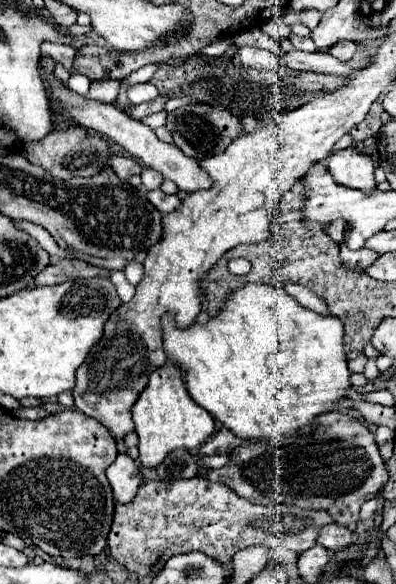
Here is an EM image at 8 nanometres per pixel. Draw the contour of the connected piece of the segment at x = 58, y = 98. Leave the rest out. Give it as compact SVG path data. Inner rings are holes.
M38 63L38 69L40 69L42 81L48 85L52 105L56 105L56 107L60 109L60 113L62 113L68 121L72 121L72 123L76 123L76 125L80 125L80 127L86 127L86 129L90 129L90 131L96 131L96 133L100 133L100 135L106 135L108 139L112 139L114 143L118 143L120 147L124 147L128 153L132 153L134 157L142 159L144 165L148 165L148 167L160 171L166 179L172 179L172 181L178 185L178 189L182 189L182 191L186 191L186 193L194 193L194 191L210 189L210 187L212 187L210 175L208 175L192 157L186 157L174 143L162 143L162 141L156 137L156 133L154 133L148 125L130 119L122 109L118 109L118 107L112 105L112 103L94 101L94 99L88 99L88 97L84 97L84 95L78 95L78 93L72 91L70 87L64 87L62 81L58 81L58 77L56 77L54 73L46 71L42 63Z

